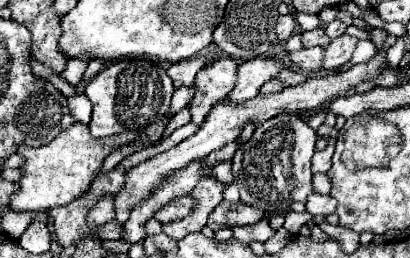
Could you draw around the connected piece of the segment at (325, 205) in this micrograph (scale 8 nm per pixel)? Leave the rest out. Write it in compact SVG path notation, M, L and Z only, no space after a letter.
M310 194L308 202L306 202L306 212L316 216L316 218L324 218L328 214L332 214L336 210L336 200L332 196L324 196L324 194Z

